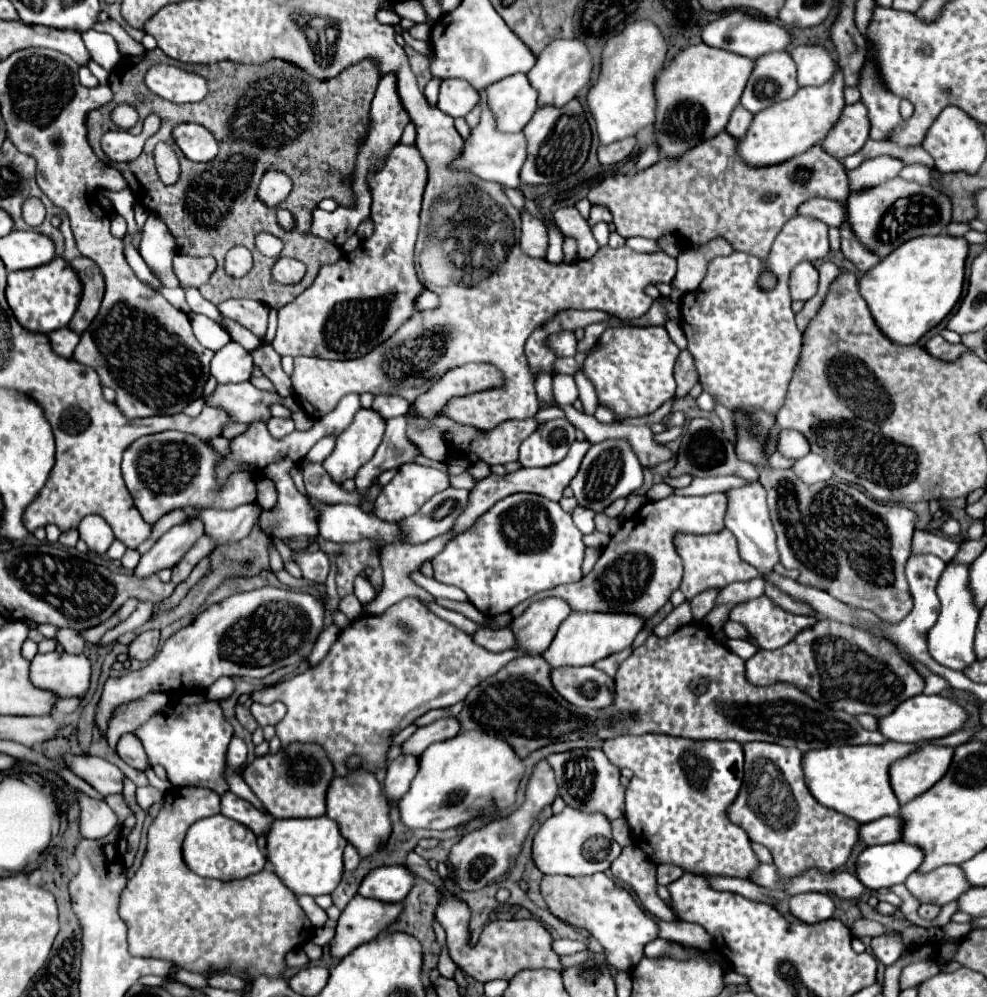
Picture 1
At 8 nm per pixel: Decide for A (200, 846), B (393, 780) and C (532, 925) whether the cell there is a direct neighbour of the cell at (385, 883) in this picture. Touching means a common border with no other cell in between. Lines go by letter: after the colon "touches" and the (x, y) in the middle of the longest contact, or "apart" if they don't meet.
A: apart
B: apart
C: touches (409, 868)

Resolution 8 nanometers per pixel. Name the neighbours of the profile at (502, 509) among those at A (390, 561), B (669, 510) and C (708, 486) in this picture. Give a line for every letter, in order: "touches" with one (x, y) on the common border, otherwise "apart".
A: touches (444, 547)
B: touches (546, 589)
C: apart

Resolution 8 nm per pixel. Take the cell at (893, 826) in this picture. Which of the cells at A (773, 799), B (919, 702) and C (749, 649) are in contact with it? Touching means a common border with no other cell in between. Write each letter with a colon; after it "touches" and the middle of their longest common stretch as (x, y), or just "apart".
A: touches (857, 832)
B: apart
C: apart

